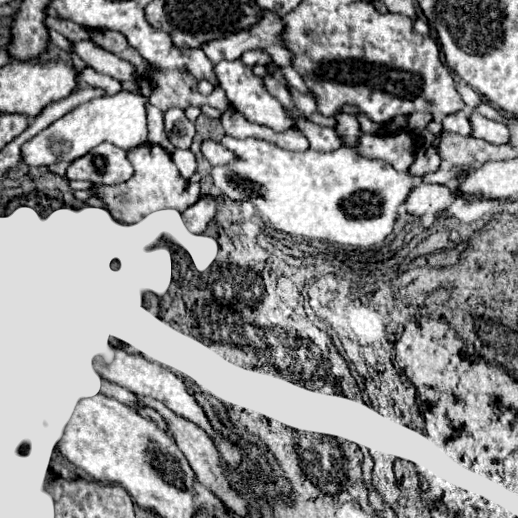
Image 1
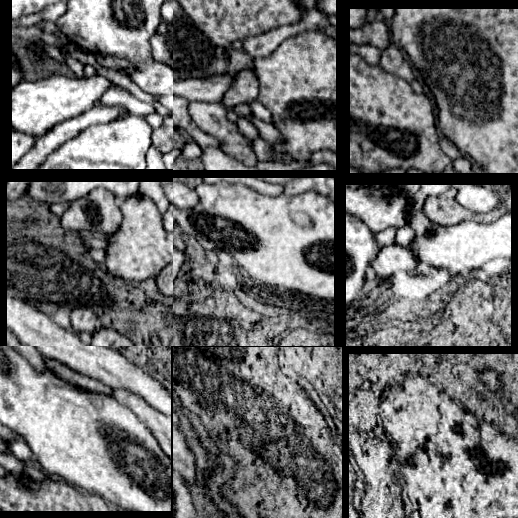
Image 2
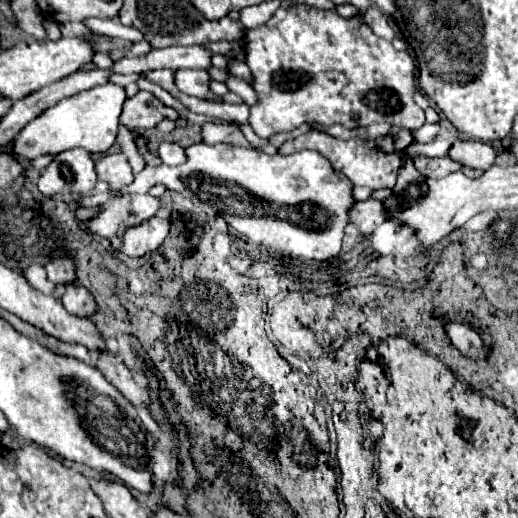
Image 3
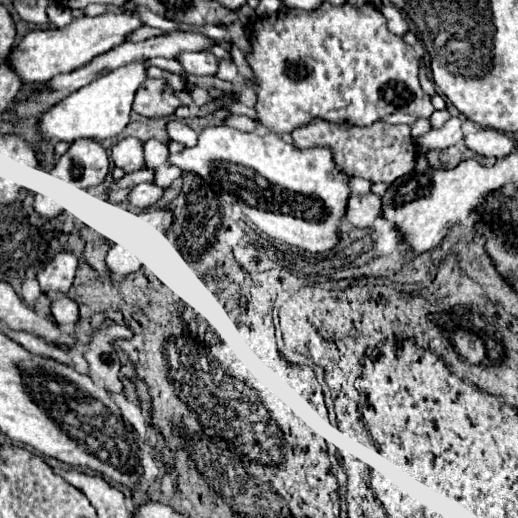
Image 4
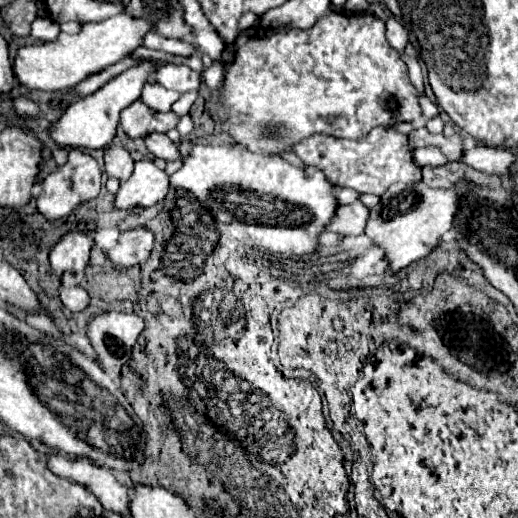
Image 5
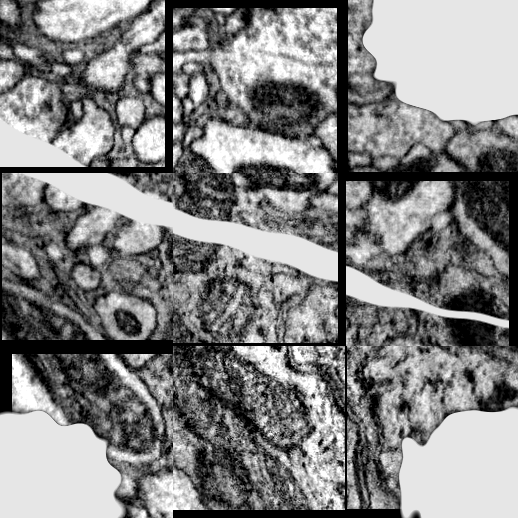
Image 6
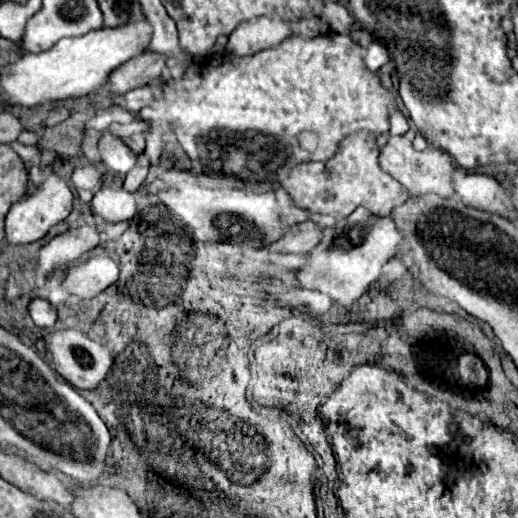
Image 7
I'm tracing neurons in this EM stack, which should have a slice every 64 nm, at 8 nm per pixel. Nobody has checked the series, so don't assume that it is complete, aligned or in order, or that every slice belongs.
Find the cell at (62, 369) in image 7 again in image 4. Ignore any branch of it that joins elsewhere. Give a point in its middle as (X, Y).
(105, 365)

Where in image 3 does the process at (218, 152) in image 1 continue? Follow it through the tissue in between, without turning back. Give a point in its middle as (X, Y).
(171, 155)

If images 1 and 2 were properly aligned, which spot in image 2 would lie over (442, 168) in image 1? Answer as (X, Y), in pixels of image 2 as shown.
(420, 227)

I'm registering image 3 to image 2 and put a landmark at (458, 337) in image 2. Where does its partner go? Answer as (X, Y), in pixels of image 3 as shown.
(445, 290)

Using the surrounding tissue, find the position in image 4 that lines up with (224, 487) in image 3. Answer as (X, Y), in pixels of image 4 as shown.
(218, 495)

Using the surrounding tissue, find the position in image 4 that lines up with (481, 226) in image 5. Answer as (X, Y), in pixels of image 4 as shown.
(489, 216)

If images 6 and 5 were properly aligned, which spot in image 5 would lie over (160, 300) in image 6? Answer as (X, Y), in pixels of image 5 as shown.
(147, 318)

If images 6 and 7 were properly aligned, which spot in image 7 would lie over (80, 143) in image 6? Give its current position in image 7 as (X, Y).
(38, 208)

